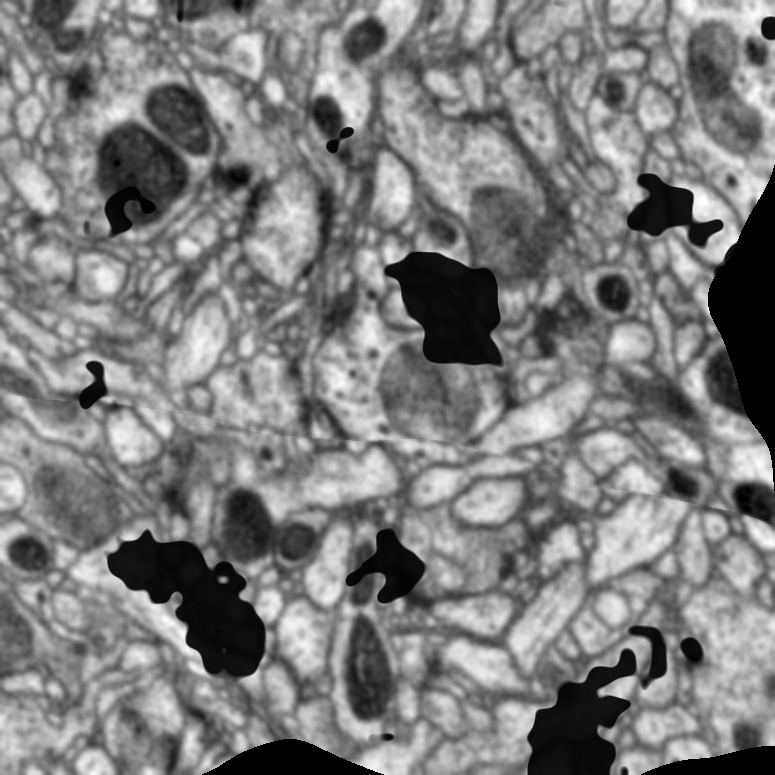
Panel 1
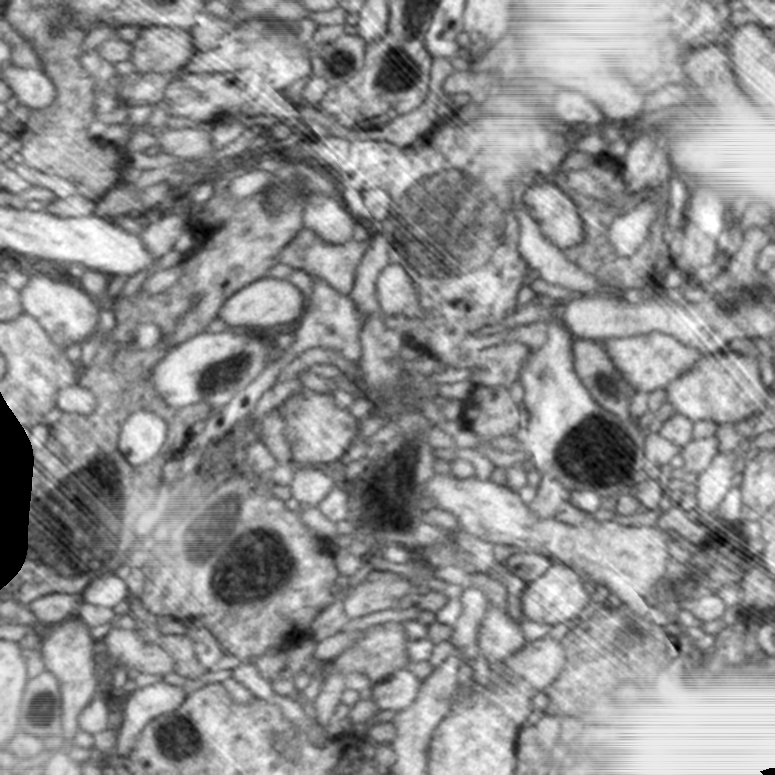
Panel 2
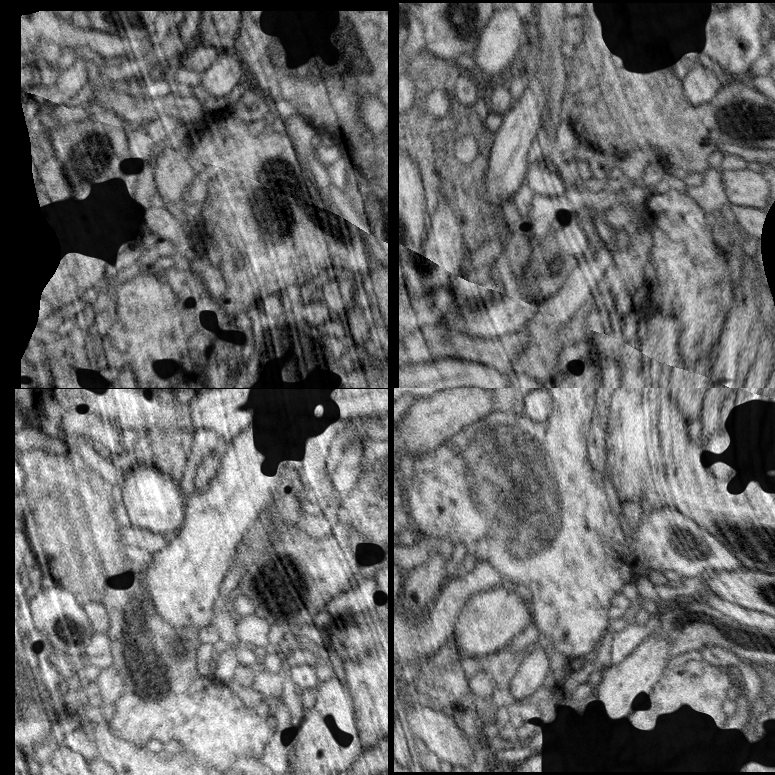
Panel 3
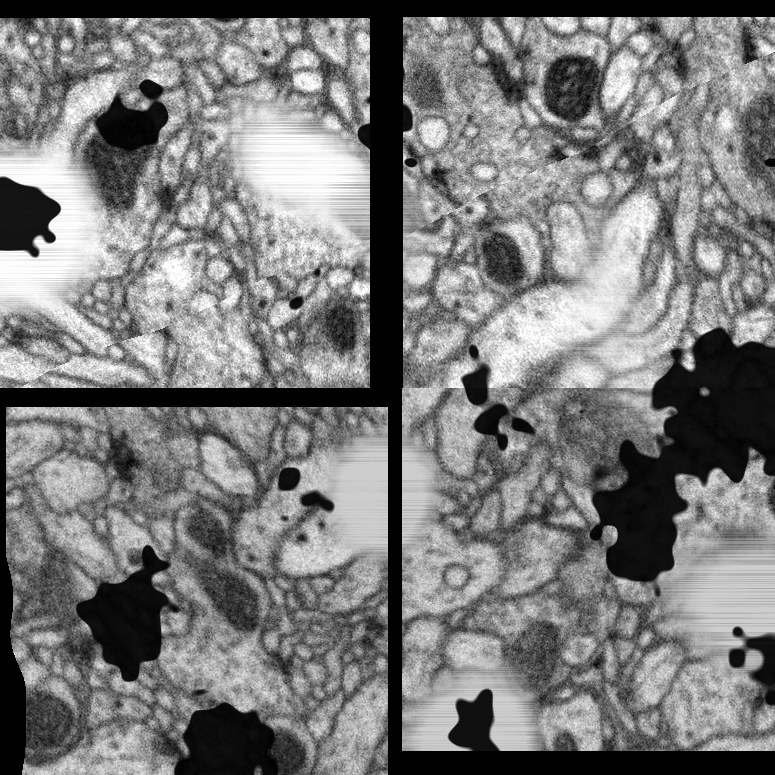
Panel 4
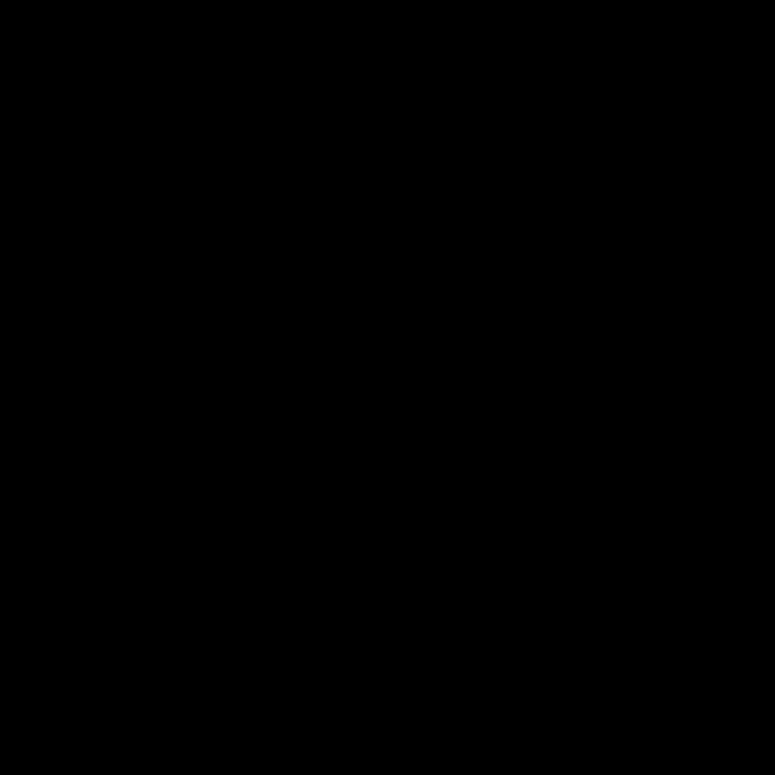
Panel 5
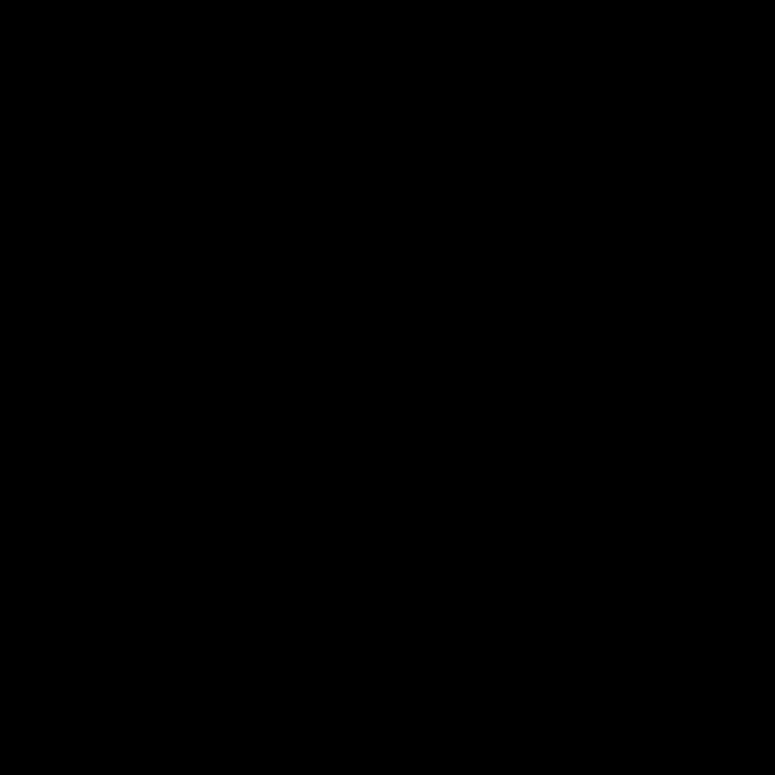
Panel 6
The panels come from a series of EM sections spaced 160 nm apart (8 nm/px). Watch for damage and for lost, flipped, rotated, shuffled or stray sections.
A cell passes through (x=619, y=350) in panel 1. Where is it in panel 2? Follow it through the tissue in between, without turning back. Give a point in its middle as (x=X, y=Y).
(x=373, y=19)

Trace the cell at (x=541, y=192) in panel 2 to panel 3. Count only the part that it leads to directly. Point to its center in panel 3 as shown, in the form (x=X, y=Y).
(x=490, y=623)

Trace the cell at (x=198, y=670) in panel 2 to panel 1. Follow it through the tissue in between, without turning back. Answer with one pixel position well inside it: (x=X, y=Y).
(x=30, y=113)

